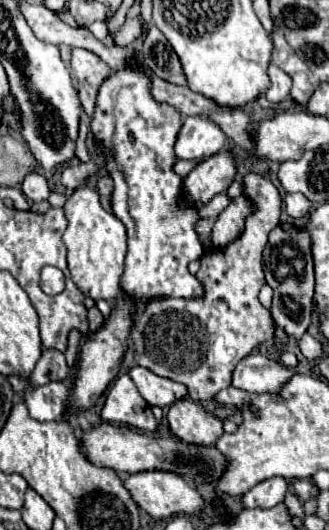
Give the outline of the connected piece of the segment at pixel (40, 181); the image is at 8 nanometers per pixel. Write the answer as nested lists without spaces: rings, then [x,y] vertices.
[[[29,173],[25,177],[25,181],[21,183],[21,191],[25,193],[25,197],[33,203],[39,203],[39,201],[45,201],[49,199],[49,185],[47,185],[47,179],[39,173]]]

